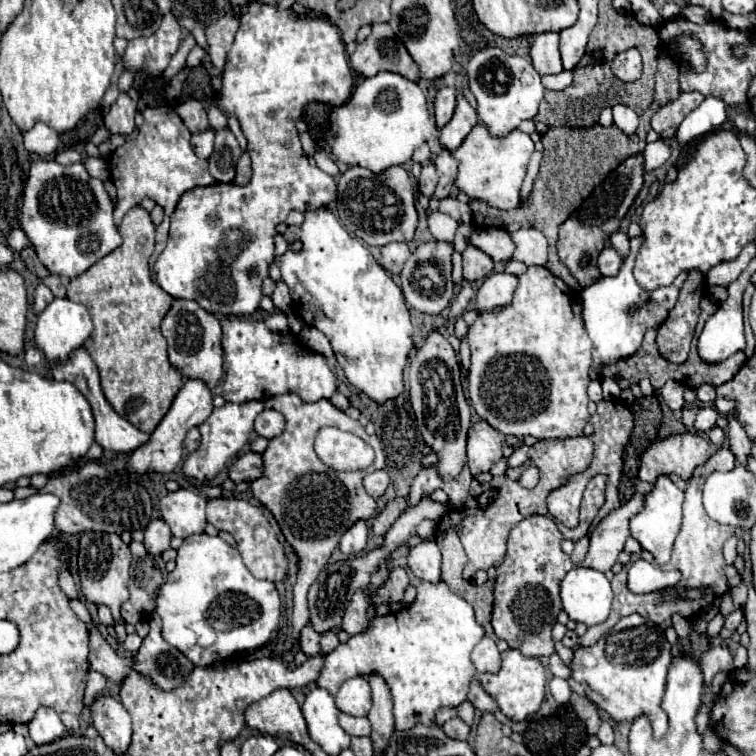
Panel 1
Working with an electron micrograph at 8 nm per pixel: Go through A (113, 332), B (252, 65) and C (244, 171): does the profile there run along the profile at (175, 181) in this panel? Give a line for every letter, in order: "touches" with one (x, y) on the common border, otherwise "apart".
A: touches (126, 212)
B: touches (171, 215)
C: apart

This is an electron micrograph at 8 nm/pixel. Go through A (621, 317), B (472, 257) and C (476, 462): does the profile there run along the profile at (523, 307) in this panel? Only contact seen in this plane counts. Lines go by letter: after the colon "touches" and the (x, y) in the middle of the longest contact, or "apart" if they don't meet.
A: touches (587, 335)
B: apart
C: touches (492, 426)

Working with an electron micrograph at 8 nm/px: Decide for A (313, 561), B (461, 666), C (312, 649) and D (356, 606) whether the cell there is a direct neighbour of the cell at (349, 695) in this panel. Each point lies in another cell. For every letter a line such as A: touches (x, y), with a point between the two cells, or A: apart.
A: apart
B: touches (346, 680)
C: apart
D: apart

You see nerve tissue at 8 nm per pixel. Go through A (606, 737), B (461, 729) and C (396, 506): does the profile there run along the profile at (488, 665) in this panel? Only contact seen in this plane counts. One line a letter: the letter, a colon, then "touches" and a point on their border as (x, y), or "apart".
A: apart
B: apart
C: apart

